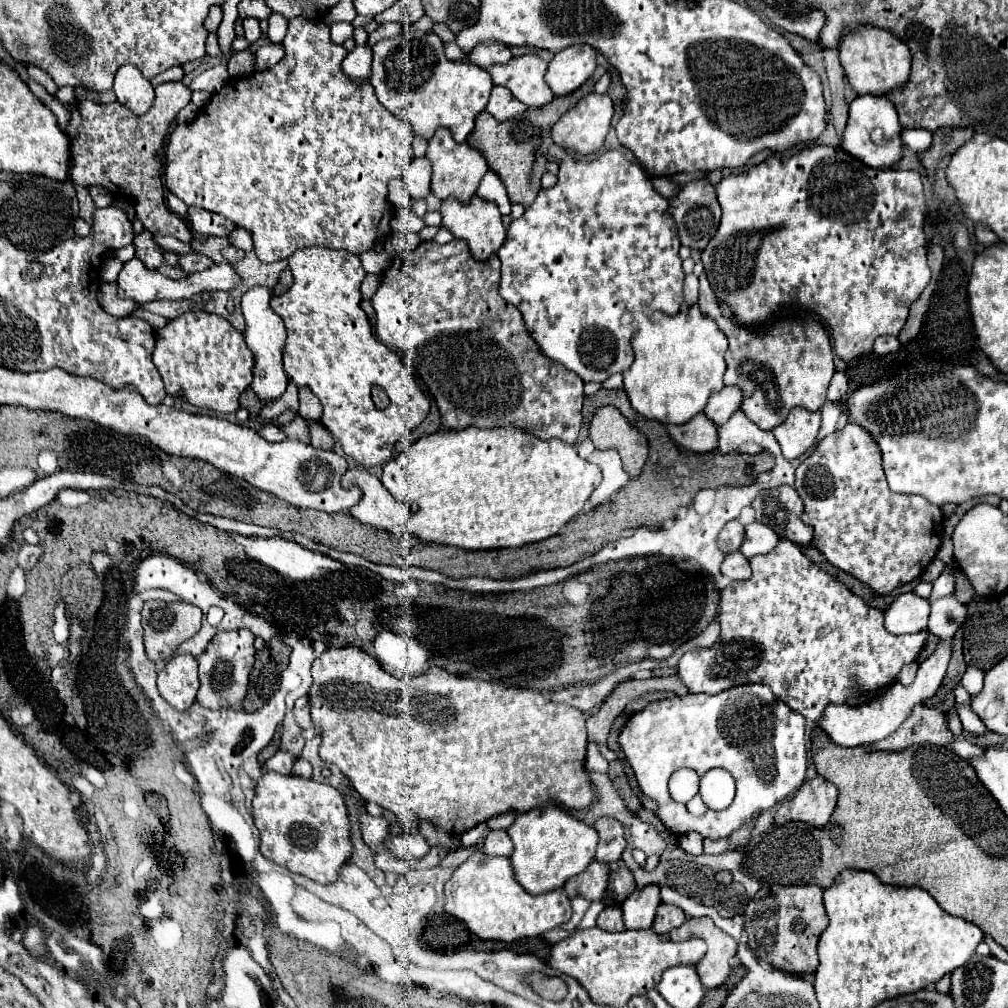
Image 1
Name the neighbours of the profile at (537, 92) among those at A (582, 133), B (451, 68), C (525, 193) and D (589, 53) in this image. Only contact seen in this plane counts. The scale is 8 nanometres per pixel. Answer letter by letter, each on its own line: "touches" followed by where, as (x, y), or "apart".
A: apart
B: touches (490, 75)
C: touches (543, 106)
D: touches (546, 82)

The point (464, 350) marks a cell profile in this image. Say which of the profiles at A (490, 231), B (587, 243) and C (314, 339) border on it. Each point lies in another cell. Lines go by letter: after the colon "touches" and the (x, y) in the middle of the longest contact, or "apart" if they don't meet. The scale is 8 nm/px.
A: touches (470, 251)
B: touches (526, 327)
C: touches (383, 342)

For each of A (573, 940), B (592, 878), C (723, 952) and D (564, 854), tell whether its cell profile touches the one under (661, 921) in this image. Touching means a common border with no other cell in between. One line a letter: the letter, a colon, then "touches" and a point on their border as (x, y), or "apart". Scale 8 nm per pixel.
A: touches (657, 932)
B: apart
C: touches (678, 926)
D: apart

